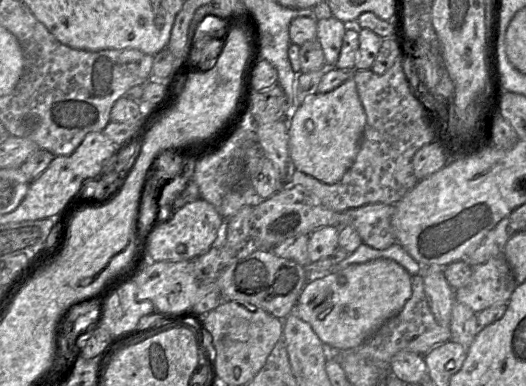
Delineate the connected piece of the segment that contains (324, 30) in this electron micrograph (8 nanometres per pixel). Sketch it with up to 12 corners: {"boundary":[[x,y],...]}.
{"boundary":[[334,16],[317,21],[327,67],[336,66],[346,24]]}

